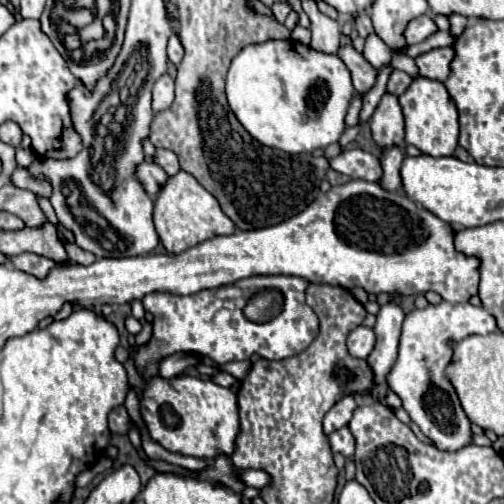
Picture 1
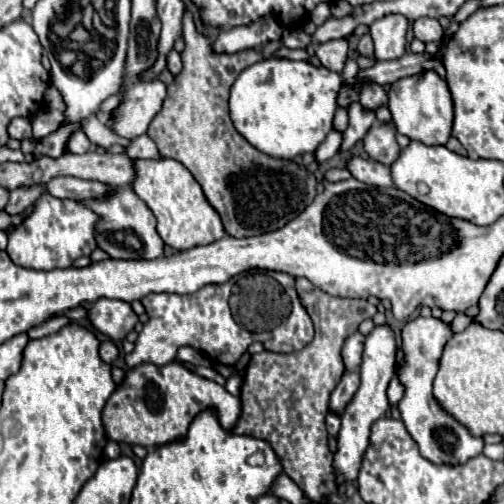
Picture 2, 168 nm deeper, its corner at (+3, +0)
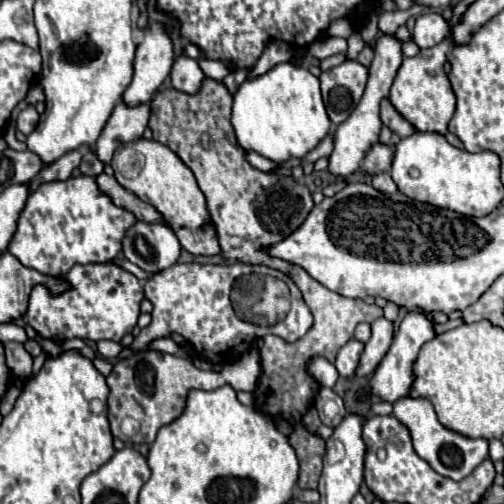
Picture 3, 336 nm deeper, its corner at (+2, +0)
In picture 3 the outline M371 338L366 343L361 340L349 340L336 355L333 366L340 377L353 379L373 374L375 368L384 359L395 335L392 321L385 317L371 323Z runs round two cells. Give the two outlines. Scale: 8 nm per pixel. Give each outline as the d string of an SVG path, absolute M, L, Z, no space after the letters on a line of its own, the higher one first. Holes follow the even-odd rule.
M385 317L371 323L371 338L365 343L365 348L355 369L355 378L362 379L373 374L375 368L384 359L395 335L392 321Z
M355 339L349 340L342 346L336 355L336 360L333 362L333 366L338 370L340 377L349 379L355 377L355 369L358 367L364 348L365 343Z

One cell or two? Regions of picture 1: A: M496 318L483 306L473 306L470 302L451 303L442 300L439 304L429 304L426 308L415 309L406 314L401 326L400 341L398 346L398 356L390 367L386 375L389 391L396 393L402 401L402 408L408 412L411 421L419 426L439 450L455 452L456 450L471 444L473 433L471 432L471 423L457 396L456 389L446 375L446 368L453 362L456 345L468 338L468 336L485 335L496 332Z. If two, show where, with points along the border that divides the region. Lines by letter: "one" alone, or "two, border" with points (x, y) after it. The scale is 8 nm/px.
A: one

